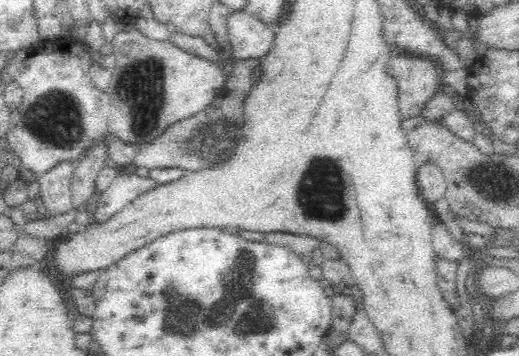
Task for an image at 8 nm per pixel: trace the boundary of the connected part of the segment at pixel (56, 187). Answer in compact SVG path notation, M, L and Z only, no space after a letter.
M61 163L38 180L39 195L45 205L45 214L41 218L55 217L72 208L72 179L75 174L76 164Z

